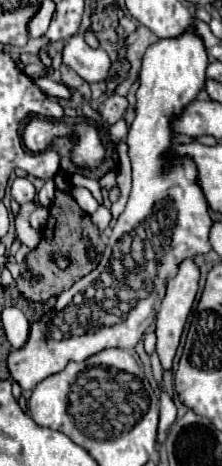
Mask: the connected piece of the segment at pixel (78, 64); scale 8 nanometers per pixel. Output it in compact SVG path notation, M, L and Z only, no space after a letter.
M78 33L74 35L66 45L64 45L64 63L68 67L72 67L84 81L88 83L96 83L96 81L104 81L110 73L110 57L108 53L98 47L92 49L84 37Z

